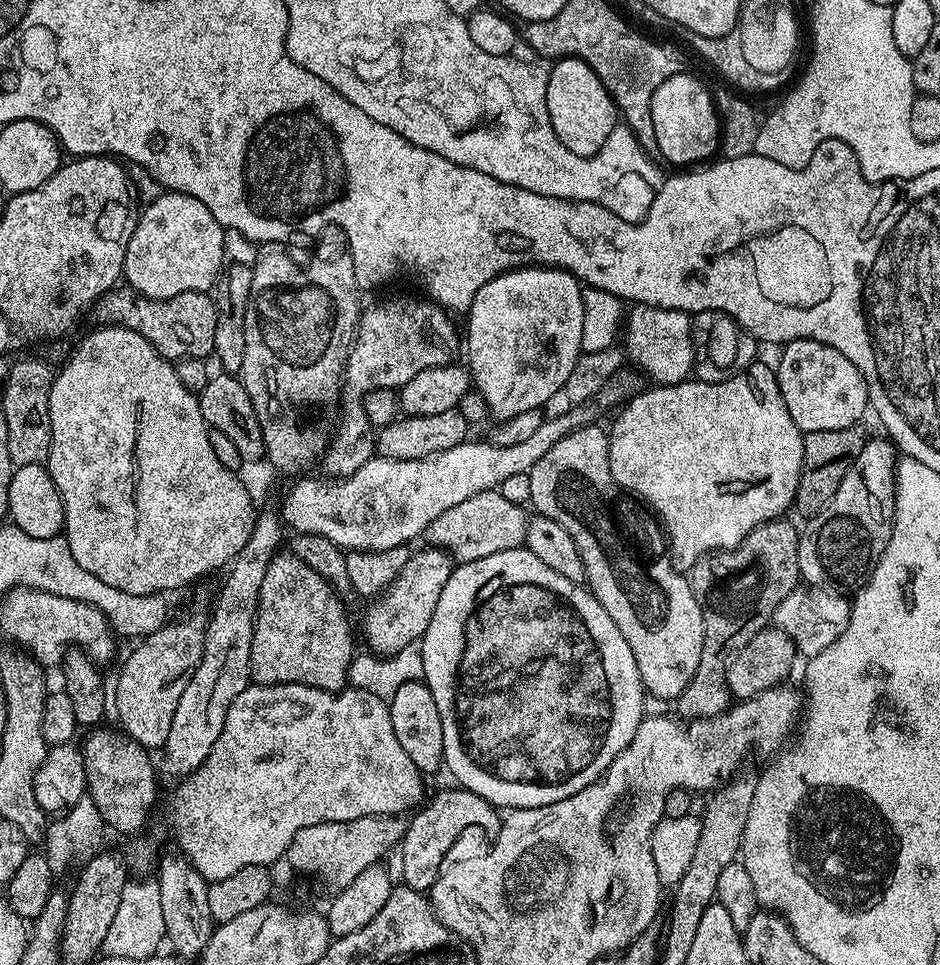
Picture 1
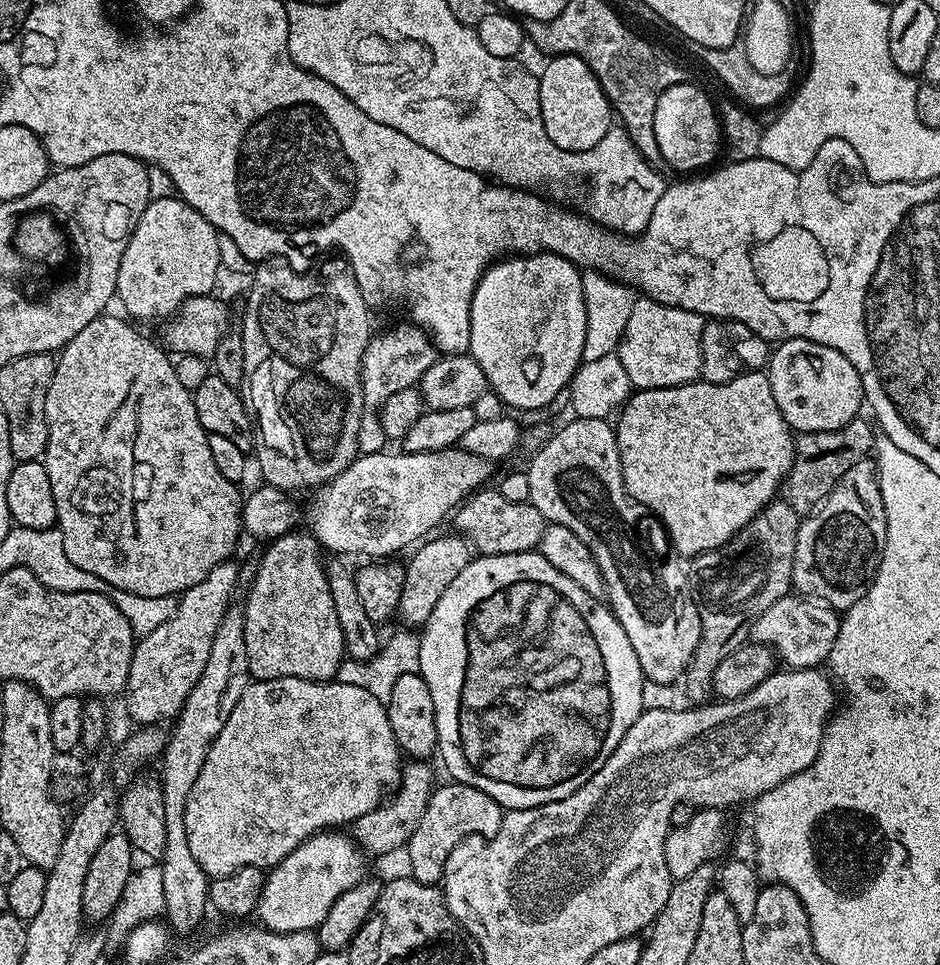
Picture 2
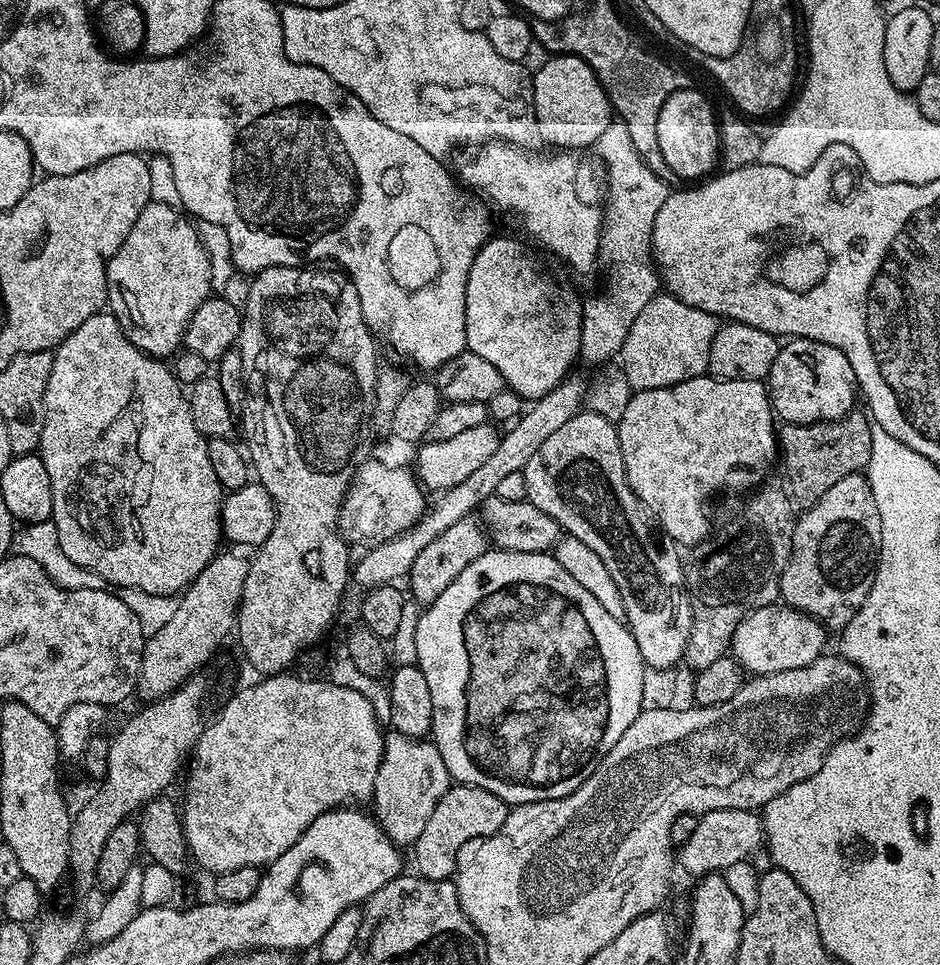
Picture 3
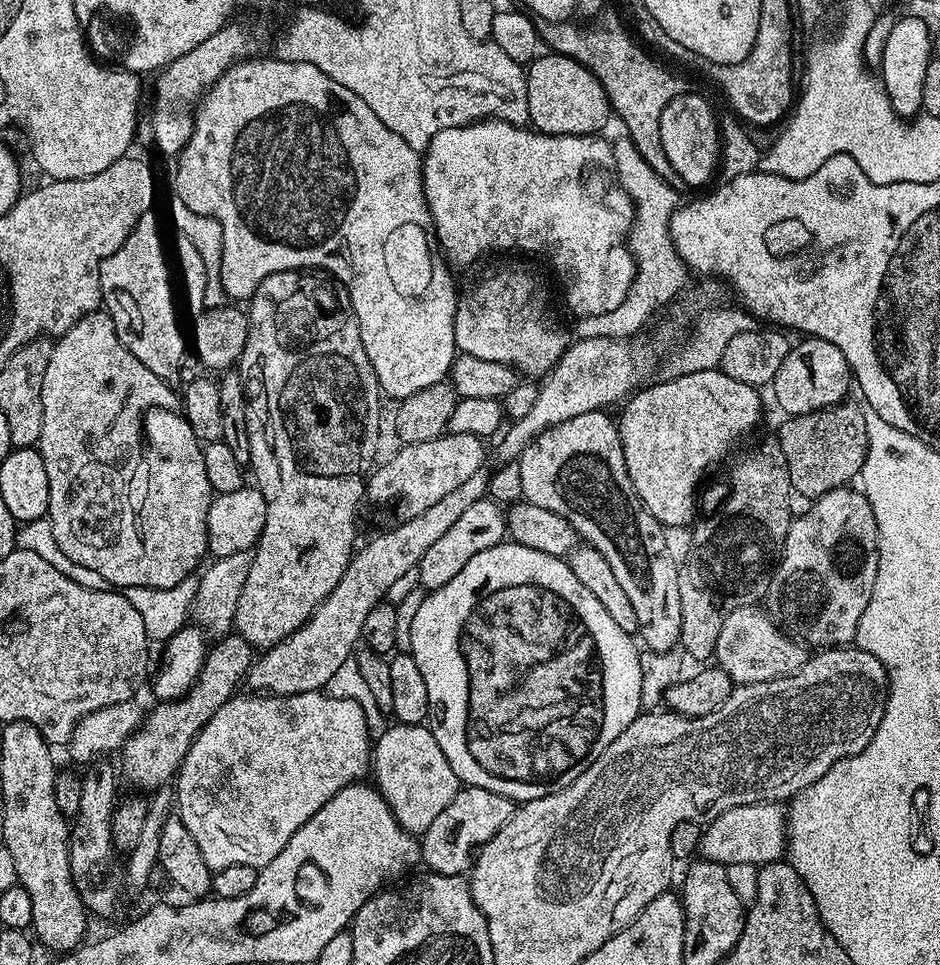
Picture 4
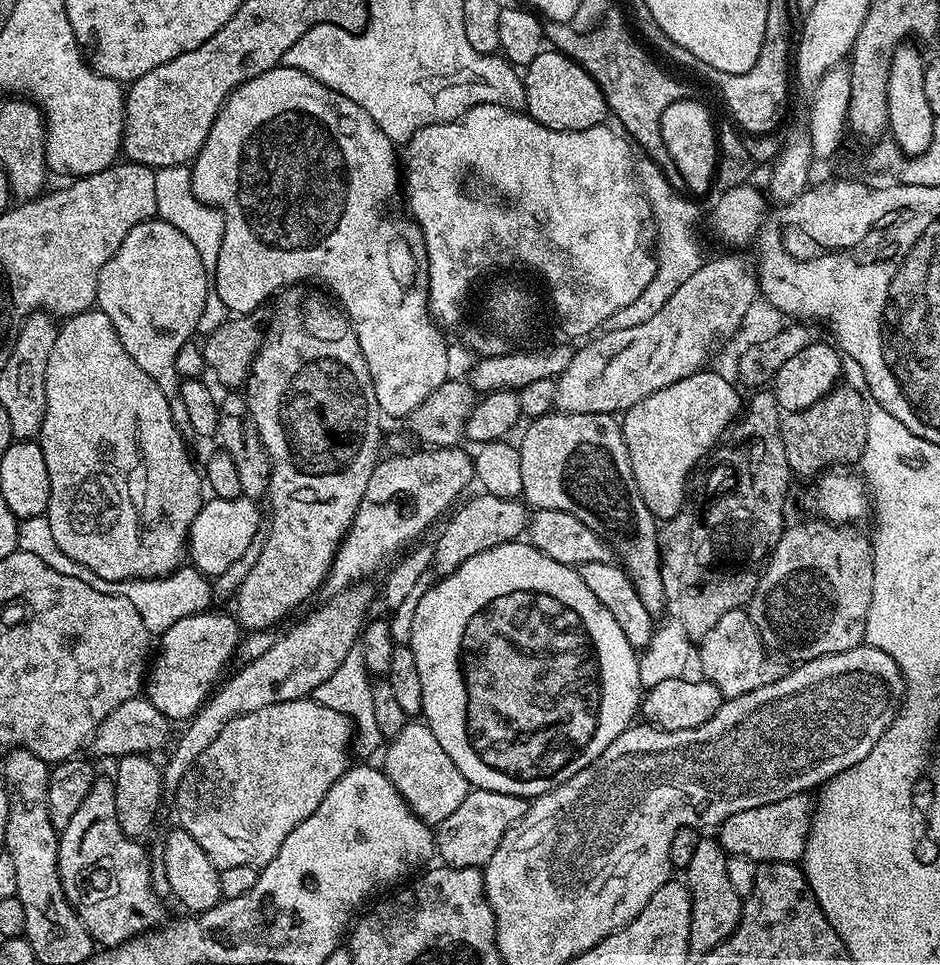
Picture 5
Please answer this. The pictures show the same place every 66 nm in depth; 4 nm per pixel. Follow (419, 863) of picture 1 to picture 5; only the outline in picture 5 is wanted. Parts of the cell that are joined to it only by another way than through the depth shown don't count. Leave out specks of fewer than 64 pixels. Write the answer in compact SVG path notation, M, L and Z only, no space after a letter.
M477 788L462 798L462 806L441 824L435 825L436 856L449 868L480 868L488 863L490 854L498 850L506 830L510 830L526 814L529 801L514 794L498 794Z

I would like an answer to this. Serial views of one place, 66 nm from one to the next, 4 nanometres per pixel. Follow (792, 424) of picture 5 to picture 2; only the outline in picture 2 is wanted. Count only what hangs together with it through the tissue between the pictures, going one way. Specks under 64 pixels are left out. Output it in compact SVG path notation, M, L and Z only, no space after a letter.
M864 418L851 420L838 430L802 432L795 437L792 446L792 465L786 477L786 499L788 505L802 518L811 516L834 490L834 486L858 462L862 462L873 451L873 425Z

